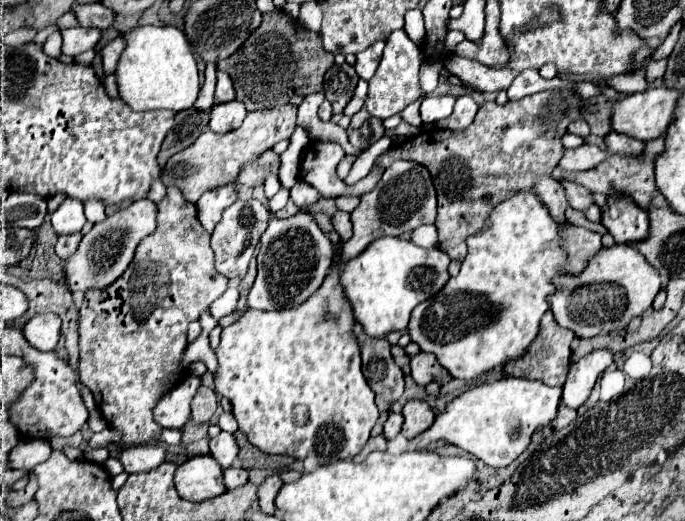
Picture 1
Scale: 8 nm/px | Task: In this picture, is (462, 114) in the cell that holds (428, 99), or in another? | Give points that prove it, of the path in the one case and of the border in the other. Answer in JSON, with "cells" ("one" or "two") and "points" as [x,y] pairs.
{"cells":"two","points":[[435,126],[436,123],[439,123],[441,120],[445,120],[445,118],[448,118],[451,115],[451,112],[453,112],[456,99]]}

